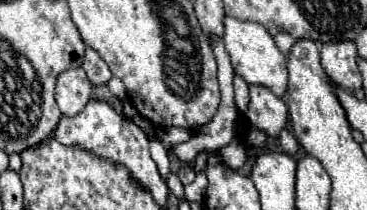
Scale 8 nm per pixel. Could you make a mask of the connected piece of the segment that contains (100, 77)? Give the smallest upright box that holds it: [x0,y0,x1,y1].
[83,47,111,85]

